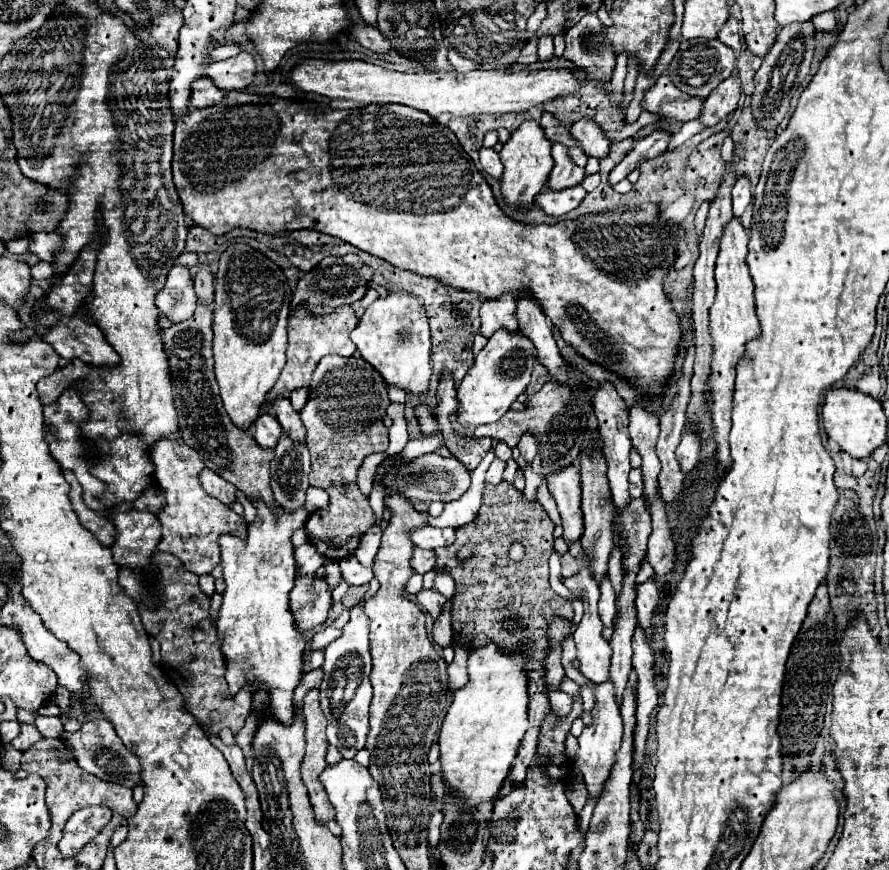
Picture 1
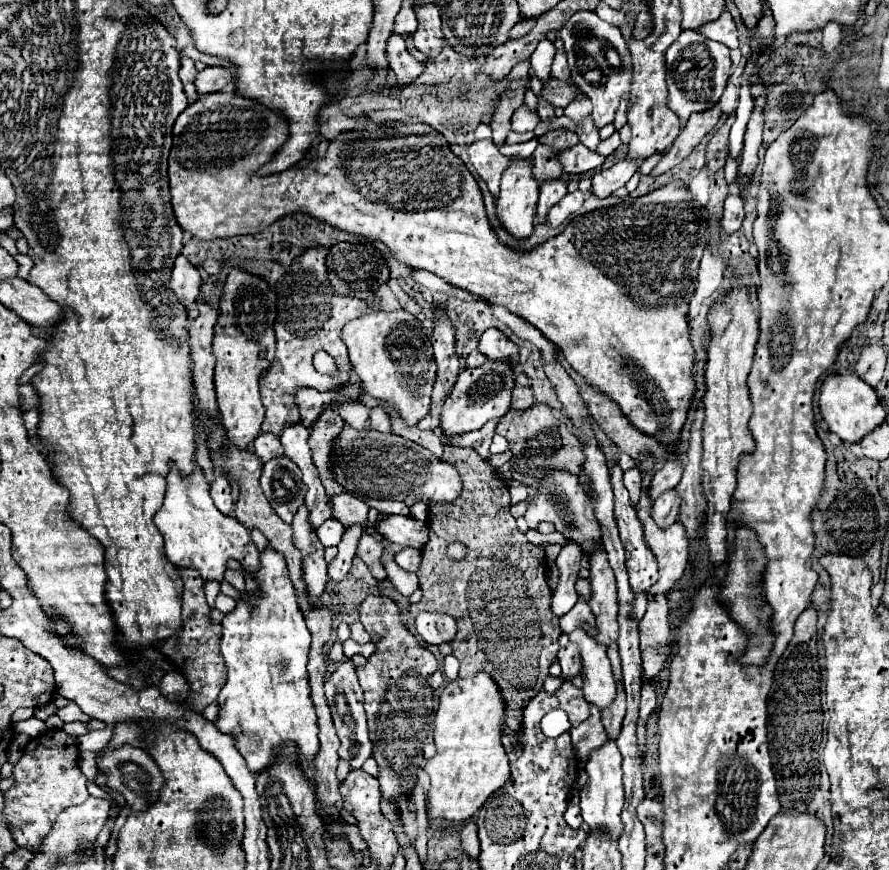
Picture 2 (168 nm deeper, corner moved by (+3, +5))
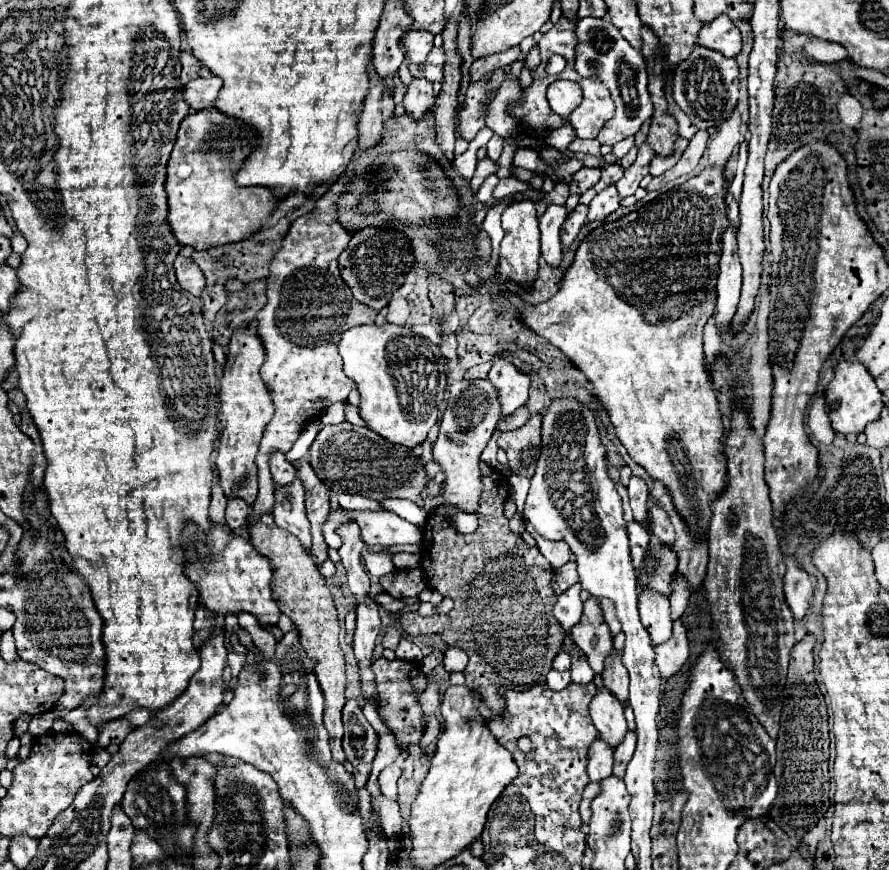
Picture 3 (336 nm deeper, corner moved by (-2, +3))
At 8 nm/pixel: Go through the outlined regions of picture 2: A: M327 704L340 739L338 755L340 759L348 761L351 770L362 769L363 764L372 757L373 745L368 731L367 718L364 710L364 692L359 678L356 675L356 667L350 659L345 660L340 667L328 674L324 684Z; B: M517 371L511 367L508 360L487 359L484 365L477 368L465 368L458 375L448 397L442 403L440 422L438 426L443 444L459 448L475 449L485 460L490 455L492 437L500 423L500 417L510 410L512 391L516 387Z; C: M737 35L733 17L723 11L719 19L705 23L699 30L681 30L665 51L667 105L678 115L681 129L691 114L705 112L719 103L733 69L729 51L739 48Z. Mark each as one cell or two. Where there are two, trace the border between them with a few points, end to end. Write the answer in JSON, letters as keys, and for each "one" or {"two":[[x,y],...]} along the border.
{"A":"one","B":{"two":[[499,420],[496,418],[487,420],[479,428],[460,435],[441,436]]},"C":{"two":[[698,32],[706,38],[720,42],[729,50]]}}

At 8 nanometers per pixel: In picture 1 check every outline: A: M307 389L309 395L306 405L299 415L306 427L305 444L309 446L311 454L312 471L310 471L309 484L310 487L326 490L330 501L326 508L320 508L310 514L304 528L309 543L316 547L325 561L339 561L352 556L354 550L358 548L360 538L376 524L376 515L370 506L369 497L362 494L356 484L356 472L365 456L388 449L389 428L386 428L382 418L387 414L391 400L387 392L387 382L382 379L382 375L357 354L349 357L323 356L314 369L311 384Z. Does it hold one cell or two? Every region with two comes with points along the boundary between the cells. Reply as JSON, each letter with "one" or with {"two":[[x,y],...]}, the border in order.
{"A":"one"}

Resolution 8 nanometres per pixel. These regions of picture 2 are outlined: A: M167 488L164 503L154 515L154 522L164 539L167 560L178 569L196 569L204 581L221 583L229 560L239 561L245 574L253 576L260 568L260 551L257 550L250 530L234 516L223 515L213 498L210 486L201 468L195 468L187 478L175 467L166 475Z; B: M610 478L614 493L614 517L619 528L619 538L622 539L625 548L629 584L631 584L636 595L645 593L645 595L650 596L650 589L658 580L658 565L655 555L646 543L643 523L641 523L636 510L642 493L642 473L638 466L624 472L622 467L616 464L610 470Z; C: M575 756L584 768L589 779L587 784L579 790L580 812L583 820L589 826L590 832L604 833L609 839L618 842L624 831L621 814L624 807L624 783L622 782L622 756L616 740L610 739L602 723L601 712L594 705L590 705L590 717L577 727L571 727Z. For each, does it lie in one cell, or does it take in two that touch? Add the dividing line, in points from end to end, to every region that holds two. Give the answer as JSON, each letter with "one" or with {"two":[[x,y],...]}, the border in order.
{"A":"one","B":{"two":[[624,472],[622,474],[622,483],[628,493],[629,503],[635,507]]},"C":{"two":[[608,738],[590,754],[585,761],[584,767]]}}

